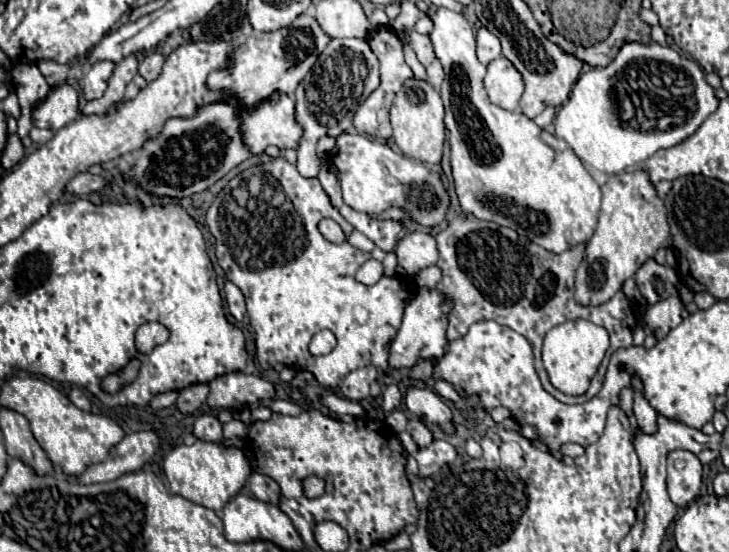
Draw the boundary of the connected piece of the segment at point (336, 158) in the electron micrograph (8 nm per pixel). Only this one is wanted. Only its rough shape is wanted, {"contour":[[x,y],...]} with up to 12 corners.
{"contour":[[341,133],[327,161],[343,201],[379,215],[399,207],[423,227],[451,199],[423,163]]}

